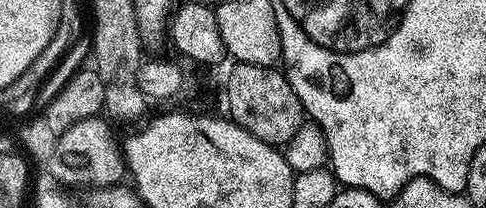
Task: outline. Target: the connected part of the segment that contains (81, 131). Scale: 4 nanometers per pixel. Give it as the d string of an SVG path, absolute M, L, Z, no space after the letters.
M93 115L84 121L76 121L72 129L68 129L64 134L57 136L53 140L53 151L48 158L50 164L50 175L58 183L67 183L70 187L103 187L109 189L119 186L127 174L126 161L123 148L120 146L120 139L114 136L114 131L105 123L105 118Z

